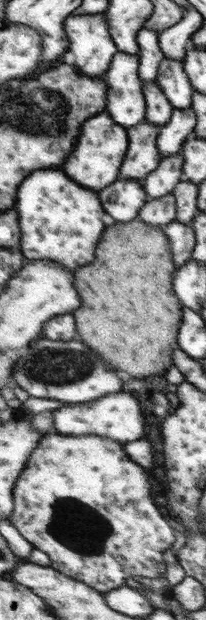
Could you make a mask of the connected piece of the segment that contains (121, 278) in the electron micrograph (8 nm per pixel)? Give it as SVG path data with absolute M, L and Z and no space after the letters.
M140 218L130 220L129 222L117 222L115 226L107 228L105 230L105 236L101 238L101 244L97 246L97 260L93 262L93 266L85 266L81 268L75 276L75 284L77 284L77 292L79 296L83 298L83 306L75 312L75 318L77 318L77 332L83 336L83 342L87 346L91 346L99 356L101 360L105 360L105 364L117 372L127 372L131 374L133 378L145 378L145 376L159 376L159 374L165 374L173 362L173 350L177 346L177 334L179 334L179 324L183 320L183 306L173 290L173 276L175 276L175 262L171 260L173 258L173 246L171 246L171 240L169 236L165 234L163 227L151 226L147 222L143 222Z

